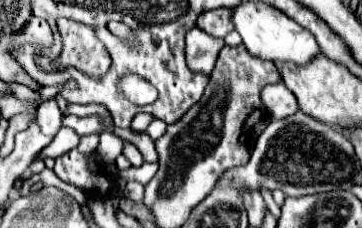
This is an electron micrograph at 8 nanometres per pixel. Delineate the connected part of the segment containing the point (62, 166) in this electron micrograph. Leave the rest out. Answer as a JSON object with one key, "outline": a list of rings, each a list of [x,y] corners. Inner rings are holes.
{"outline":[[[83,136],[77,150],[69,150],[65,156],[55,158],[55,174],[87,194],[107,196],[113,190],[113,180],[101,170],[91,170],[89,156],[97,150],[99,136]]]}

